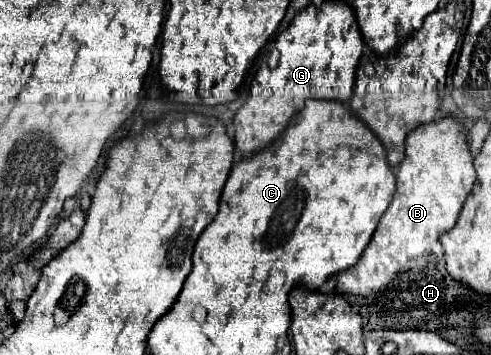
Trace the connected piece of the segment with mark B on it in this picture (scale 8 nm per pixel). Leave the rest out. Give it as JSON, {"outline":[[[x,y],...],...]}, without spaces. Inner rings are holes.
{"outline":[[[453,117],[421,123],[407,135],[405,157],[397,169],[395,197],[379,221],[357,265],[337,275],[337,291],[369,295],[383,289],[399,273],[419,267],[431,253],[431,245],[449,231],[475,185],[475,167],[465,129]]]}

